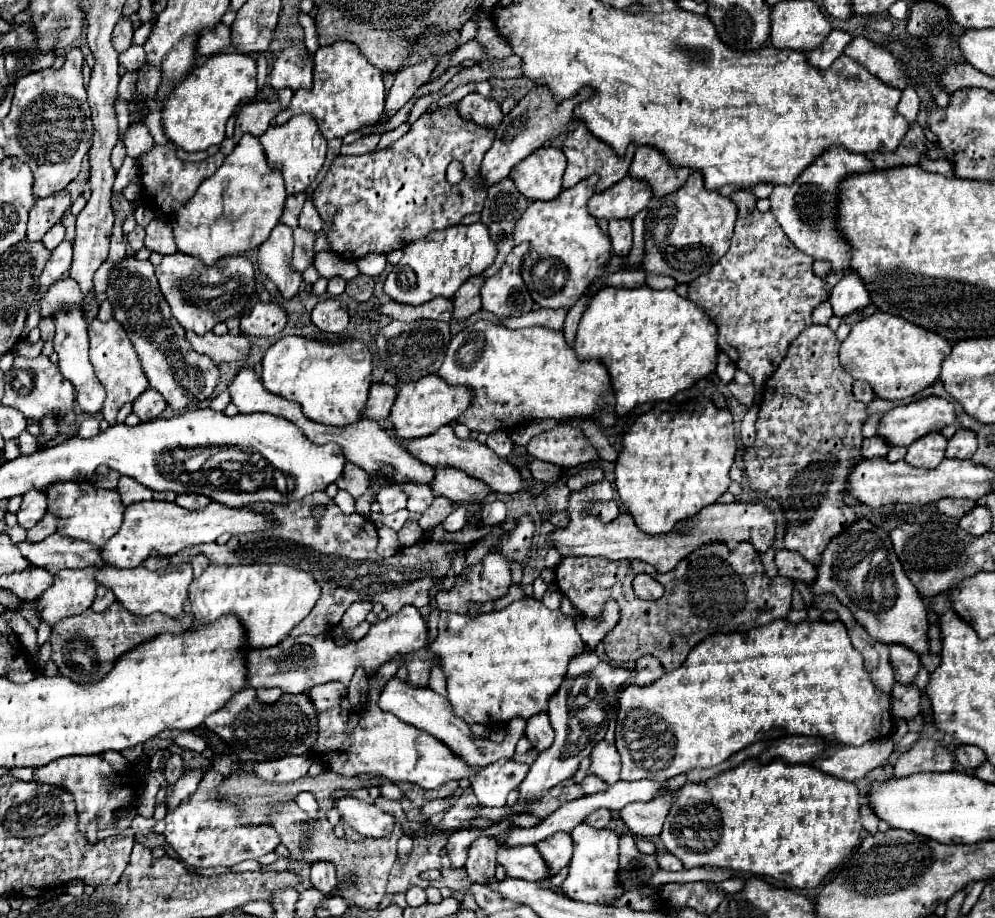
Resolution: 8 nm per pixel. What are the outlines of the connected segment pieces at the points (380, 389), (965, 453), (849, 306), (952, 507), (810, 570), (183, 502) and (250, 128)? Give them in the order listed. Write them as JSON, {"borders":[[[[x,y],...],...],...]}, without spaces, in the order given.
{"borders":[[[[386,382],[372,384],[366,408],[362,412],[362,418],[370,420],[386,420],[390,416],[390,410],[394,406],[394,398],[398,396],[398,386],[390,386]]],[[[960,428],[956,430],[956,434],[948,440],[948,448],[946,448],[946,456],[948,458],[970,458],[976,450],[978,440],[974,438],[972,430]]],[[[850,272],[846,274],[832,290],[830,304],[834,308],[836,316],[846,316],[854,310],[860,310],[870,304],[870,294],[866,290],[866,284],[858,278],[858,274]]],[[[942,498],[938,502],[934,502],[936,508],[946,514],[946,516],[954,516],[960,518],[962,514],[966,514],[970,508],[974,508],[974,500],[954,500],[954,498]]],[[[778,550],[776,552],[776,566],[778,566],[780,576],[786,576],[792,580],[812,582],[816,578],[816,568],[792,550]]],[[[178,494],[176,504],[182,508],[188,508],[188,510],[198,510],[198,508],[206,508],[210,504],[210,498],[202,496],[202,494]]],[[[252,102],[246,104],[238,116],[236,116],[236,130],[234,130],[234,142],[238,142],[242,138],[242,134],[254,134],[254,136],[262,136],[272,118],[278,114],[278,106],[270,104],[270,102]]]]}

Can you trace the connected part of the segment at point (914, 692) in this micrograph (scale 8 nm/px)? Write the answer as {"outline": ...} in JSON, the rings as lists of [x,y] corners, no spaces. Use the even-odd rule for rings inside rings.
{"outline":[[[896,682],[894,690],[892,690],[890,704],[892,704],[894,716],[910,720],[920,712],[920,690],[914,684],[906,686],[906,684]]]}

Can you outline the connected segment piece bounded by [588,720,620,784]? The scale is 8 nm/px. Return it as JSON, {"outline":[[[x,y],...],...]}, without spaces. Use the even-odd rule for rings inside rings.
{"outline":[[[614,720],[608,722],[608,732],[598,742],[598,746],[594,746],[590,760],[592,764],[588,768],[588,774],[602,778],[608,784],[620,780],[620,754],[614,746]]]}

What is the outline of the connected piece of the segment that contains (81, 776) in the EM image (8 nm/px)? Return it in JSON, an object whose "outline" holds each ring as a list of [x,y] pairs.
{"outline":[[[74,756],[74,758],[58,758],[58,762],[50,762],[50,766],[42,766],[36,770],[34,780],[36,782],[44,782],[44,784],[54,784],[54,786],[62,786],[66,790],[70,790],[74,794],[76,800],[76,808],[78,808],[78,818],[80,818],[80,828],[82,832],[86,832],[86,824],[94,818],[100,816],[100,826],[104,828],[112,822],[114,814],[122,808],[128,806],[134,800],[134,792],[132,790],[116,790],[116,784],[124,786],[124,784],[132,784],[134,782],[134,772],[130,772],[128,776],[118,776],[110,764],[102,758],[102,756]]]}

